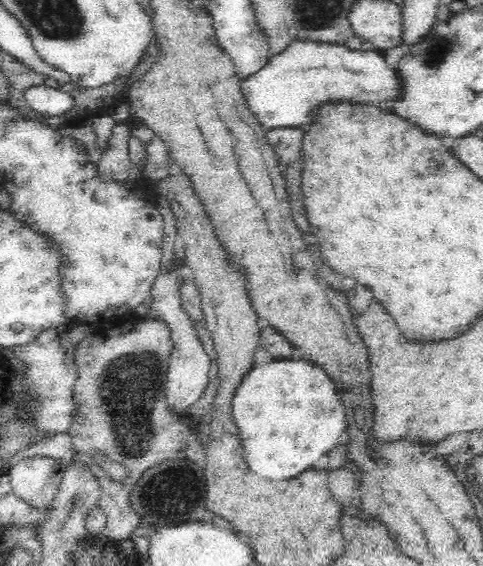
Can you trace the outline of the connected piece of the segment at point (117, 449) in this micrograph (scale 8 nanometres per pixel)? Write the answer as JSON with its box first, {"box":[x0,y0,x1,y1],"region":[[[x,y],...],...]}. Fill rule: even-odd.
{"box":[69,318,195,539],"region":[[[141,318],[134,324],[124,325],[122,330],[111,330],[102,336],[91,336],[85,343],[76,346],[75,361],[78,364],[79,376],[74,384],[74,401],[78,403],[79,412],[74,416],[74,424],[69,434],[72,436],[72,458],[73,462],[87,466],[90,474],[100,483],[102,487],[101,499],[98,506],[107,516],[106,524],[101,530],[102,535],[116,539],[130,538],[130,534],[140,526],[142,516],[132,510],[130,492],[140,480],[142,474],[160,462],[185,458],[185,450],[188,448],[190,436],[195,432],[195,426],[189,420],[187,414],[181,416],[168,410],[168,403],[165,395],[165,382],[167,379],[167,368],[169,365],[169,352],[171,342],[169,330],[159,320]],[[94,449],[104,451],[108,457],[123,464],[130,469],[124,482],[114,482],[97,465],[91,461]]]}

